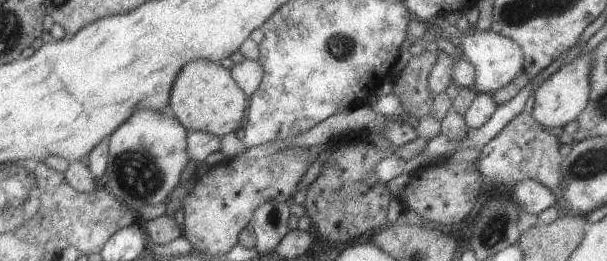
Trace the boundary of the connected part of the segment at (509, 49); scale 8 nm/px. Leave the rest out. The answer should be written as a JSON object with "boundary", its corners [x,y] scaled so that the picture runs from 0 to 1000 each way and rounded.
{"boundary":[[[797,115],[789,123],[769,123],[756,134],[753,169],[761,218],[781,245],[783,257],[783,333],[787,356],[812,356],[819,341],[837,326],[847,299],[862,280],[863,215],[862,188],[850,157],[817,126],[814,115]]]}

